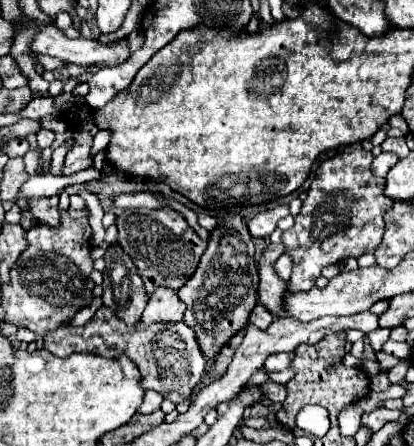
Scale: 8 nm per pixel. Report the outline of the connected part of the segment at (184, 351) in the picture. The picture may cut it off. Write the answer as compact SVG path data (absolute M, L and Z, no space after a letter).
M100 306L92 316L92 320L86 322L84 326L62 326L58 330L52 330L50 334L44 336L44 348L54 356L70 356L74 352L94 352L112 358L118 356L120 352L126 352L136 362L142 374L142 388L156 390L174 404L180 404L190 396L192 388L200 382L208 362L200 350L194 330L190 330L188 324L158 322L152 326L144 326L144 322L138 322L136 326L128 328L128 324L122 322L108 306Z

